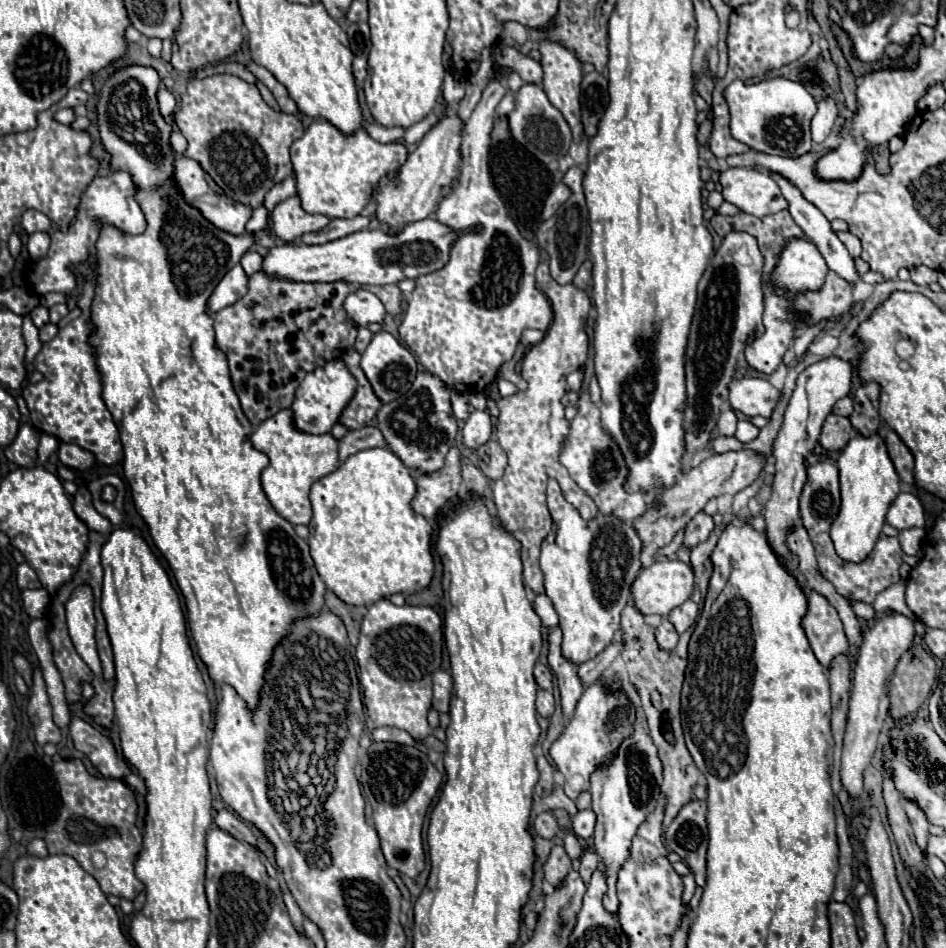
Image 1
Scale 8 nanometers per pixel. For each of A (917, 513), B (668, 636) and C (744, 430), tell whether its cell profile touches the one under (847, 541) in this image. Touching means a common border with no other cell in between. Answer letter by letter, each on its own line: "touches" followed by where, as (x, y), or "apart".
A: touches (891, 505)
B: apart
C: apart

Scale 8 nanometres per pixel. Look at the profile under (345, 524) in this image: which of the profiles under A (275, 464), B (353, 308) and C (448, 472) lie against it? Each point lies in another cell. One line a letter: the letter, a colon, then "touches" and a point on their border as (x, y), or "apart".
A: touches (309, 492)
B: apart
C: touches (411, 504)

